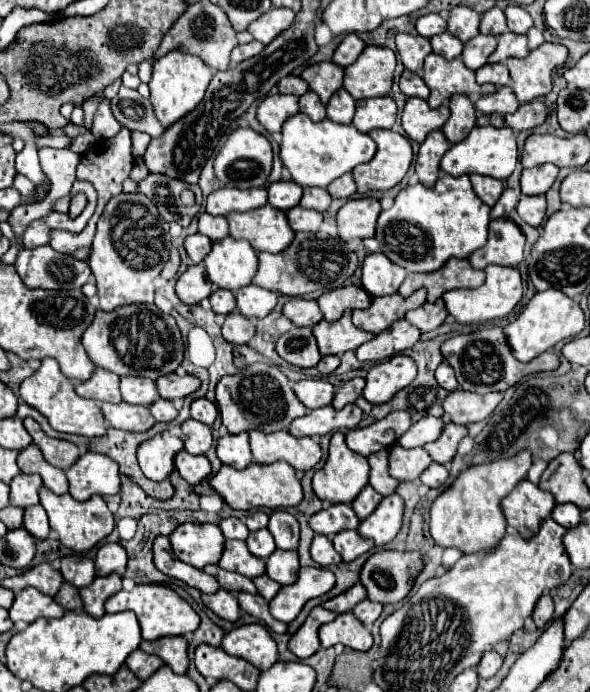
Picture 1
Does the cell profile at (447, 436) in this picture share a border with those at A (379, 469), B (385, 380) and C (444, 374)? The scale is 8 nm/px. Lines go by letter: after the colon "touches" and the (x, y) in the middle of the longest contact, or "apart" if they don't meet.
A: apart
B: apart
C: apart

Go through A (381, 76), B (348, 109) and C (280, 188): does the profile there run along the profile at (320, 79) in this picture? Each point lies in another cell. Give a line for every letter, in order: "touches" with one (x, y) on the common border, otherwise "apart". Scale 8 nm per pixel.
A: touches (343, 77)
B: touches (332, 94)
C: apart

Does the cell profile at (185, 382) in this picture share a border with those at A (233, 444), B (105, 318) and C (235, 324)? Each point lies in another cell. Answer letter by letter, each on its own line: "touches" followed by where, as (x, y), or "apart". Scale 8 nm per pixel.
A: apart
B: touches (166, 374)
C: apart

